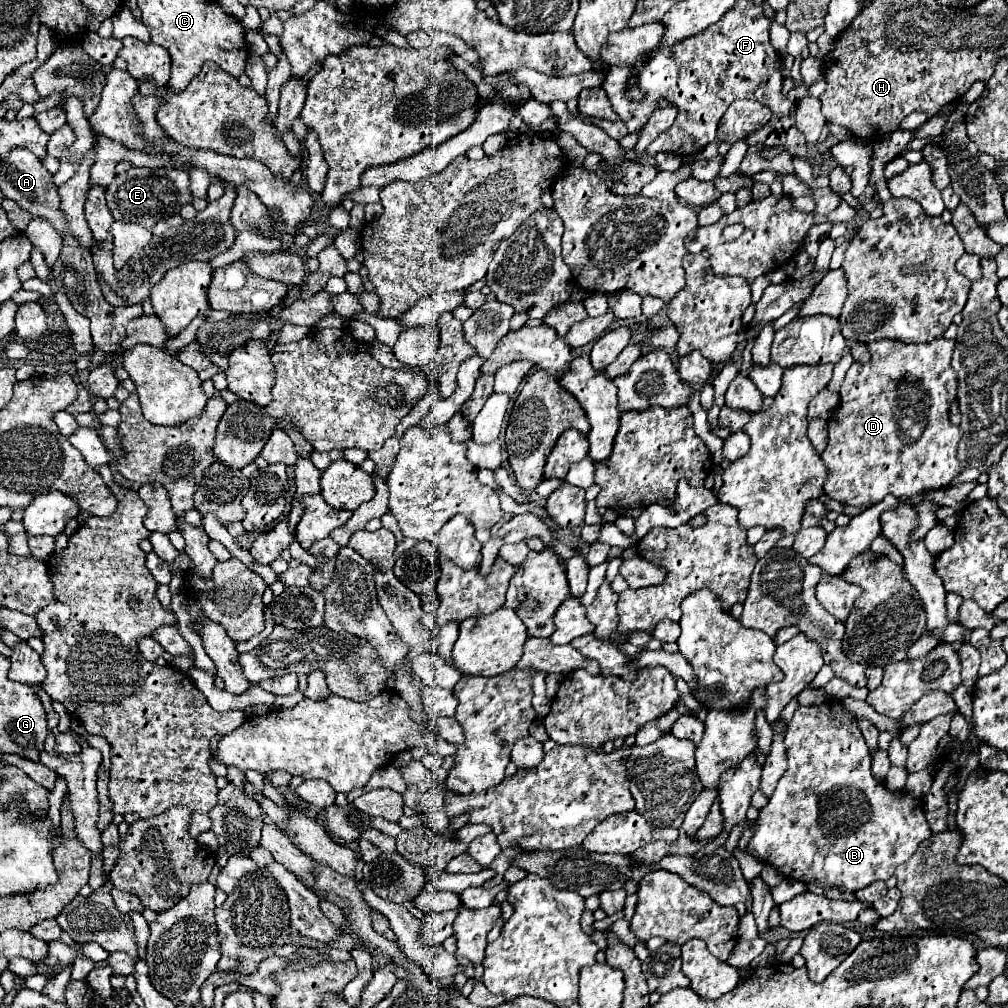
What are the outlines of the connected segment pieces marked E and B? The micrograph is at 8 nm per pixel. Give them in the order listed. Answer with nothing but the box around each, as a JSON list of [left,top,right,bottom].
[[106,168,192,228],[748,700,932,892]]

